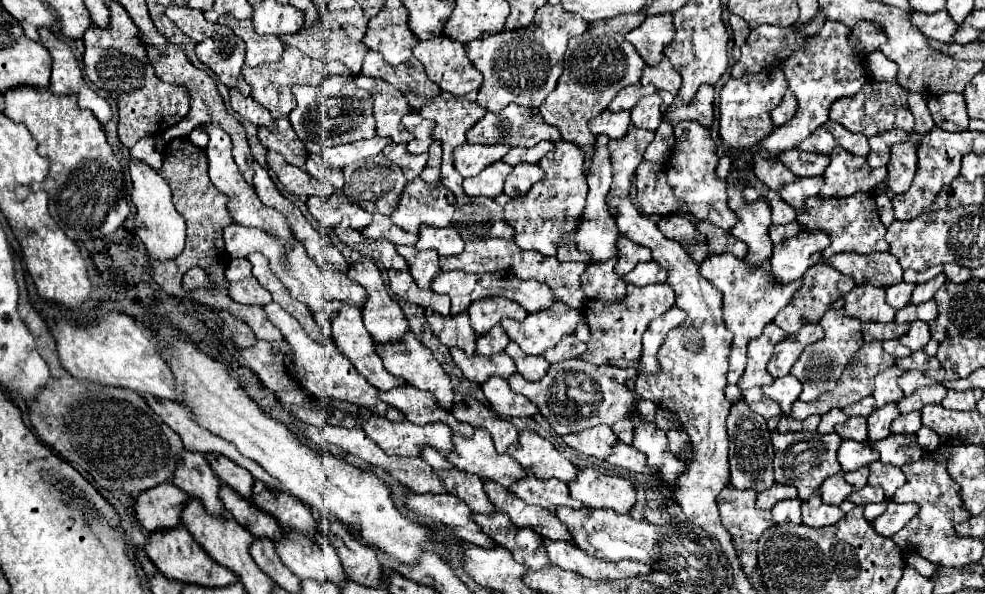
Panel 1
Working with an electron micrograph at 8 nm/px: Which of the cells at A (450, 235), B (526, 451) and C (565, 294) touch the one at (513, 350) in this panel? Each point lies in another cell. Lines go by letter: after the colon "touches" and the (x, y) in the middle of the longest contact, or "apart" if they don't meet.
A: apart
B: apart
C: apart

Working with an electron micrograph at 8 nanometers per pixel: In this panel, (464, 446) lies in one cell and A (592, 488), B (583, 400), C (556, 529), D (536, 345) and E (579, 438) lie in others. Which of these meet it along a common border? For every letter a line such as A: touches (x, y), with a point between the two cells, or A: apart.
A: apart
B: apart
C: touches (495, 482)
D: apart
E: apart

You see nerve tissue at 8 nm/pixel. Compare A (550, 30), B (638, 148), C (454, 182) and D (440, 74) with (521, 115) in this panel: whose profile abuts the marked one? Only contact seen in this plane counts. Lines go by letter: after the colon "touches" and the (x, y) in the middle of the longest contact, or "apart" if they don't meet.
A: touches (511, 104)
B: apart
C: touches (473, 125)
D: apart

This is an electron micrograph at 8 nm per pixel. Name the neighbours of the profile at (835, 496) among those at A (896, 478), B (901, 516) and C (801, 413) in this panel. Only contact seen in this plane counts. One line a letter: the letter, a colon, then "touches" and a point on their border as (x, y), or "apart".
A: apart
B: apart
C: apart

